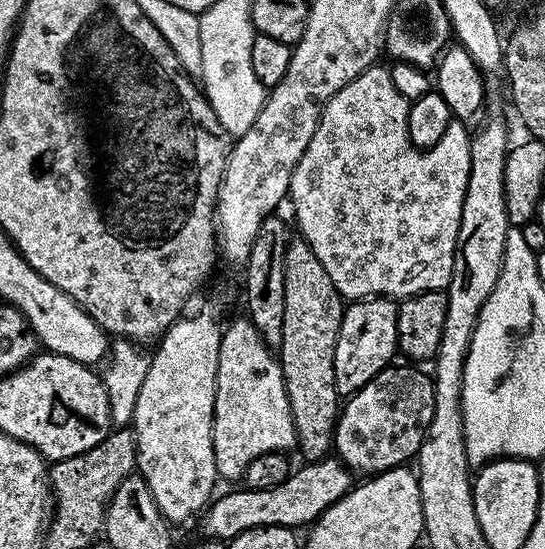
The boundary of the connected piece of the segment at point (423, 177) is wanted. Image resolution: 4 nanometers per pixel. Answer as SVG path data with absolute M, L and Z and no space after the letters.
M381 65L366 69L355 81L343 85L339 93L335 93L326 101L321 111L321 120L317 123L315 137L311 137L311 145L303 153L301 160L295 165L293 176L289 182L288 198L293 199L293 211L297 214L297 227L300 238L309 244L309 248L323 261L323 269L327 269L327 277L335 285L342 297L349 301L360 301L370 297L388 297L400 301L411 295L424 291L445 291L451 281L453 262L457 252L457 234L463 213L463 197L467 193L467 177L471 173L471 149L469 141L471 131L466 124L454 121L449 124L447 133L441 140L428 149L415 149L407 133L407 117L409 116L410 100L404 99L395 89L395 81L391 81L388 70Z

